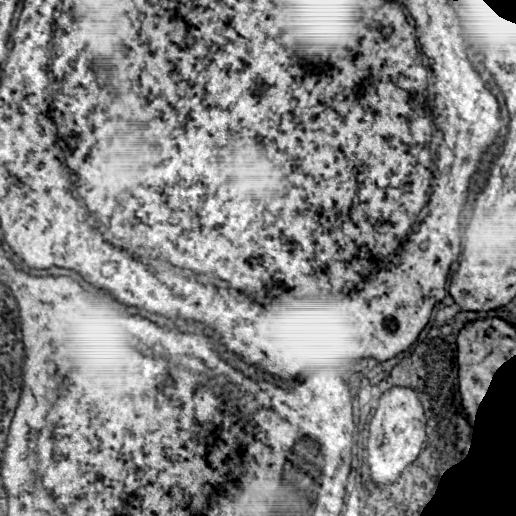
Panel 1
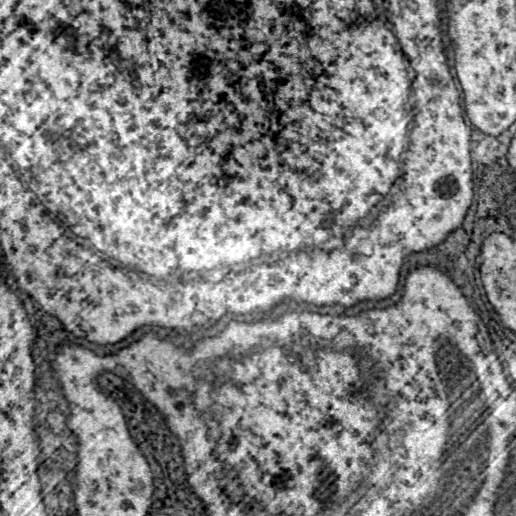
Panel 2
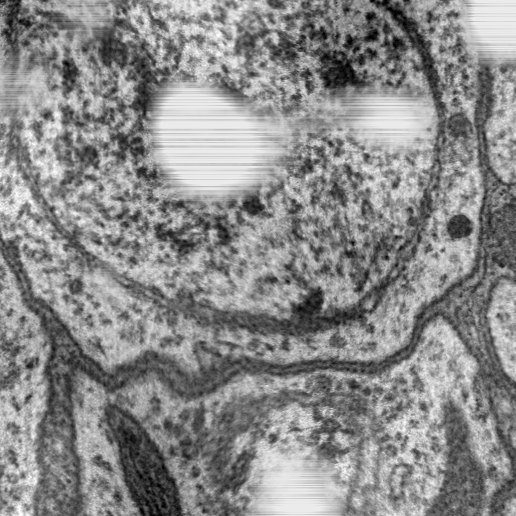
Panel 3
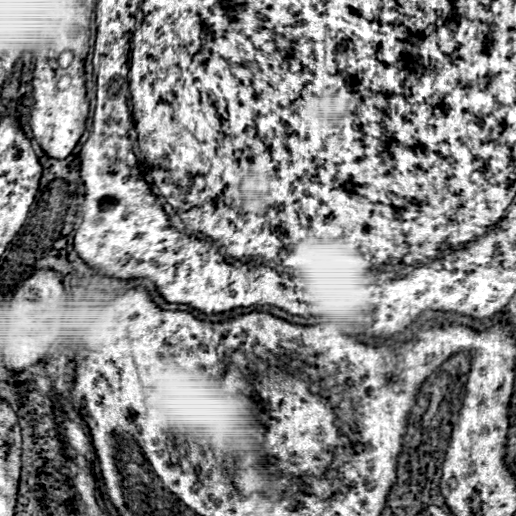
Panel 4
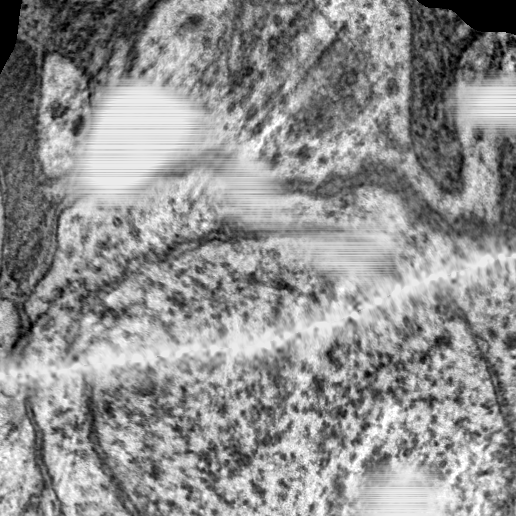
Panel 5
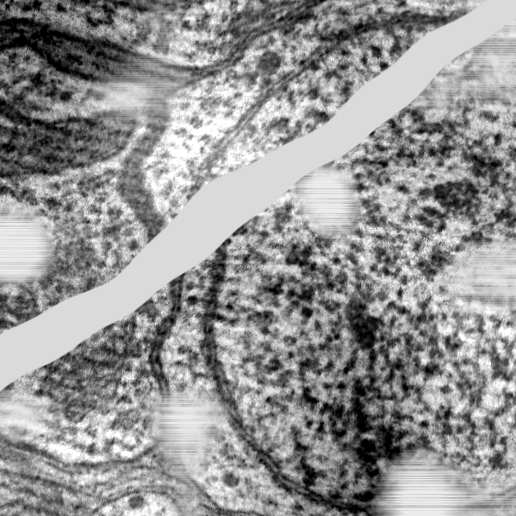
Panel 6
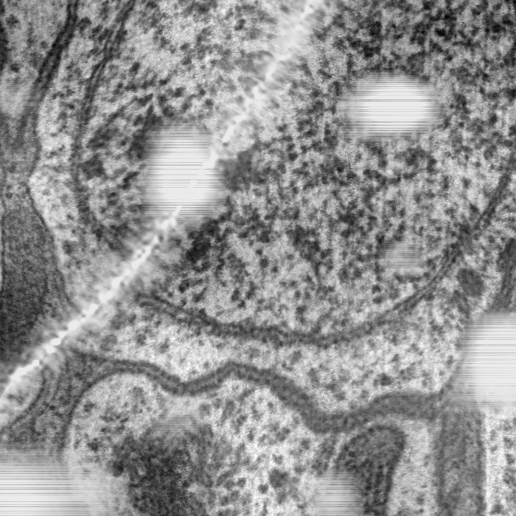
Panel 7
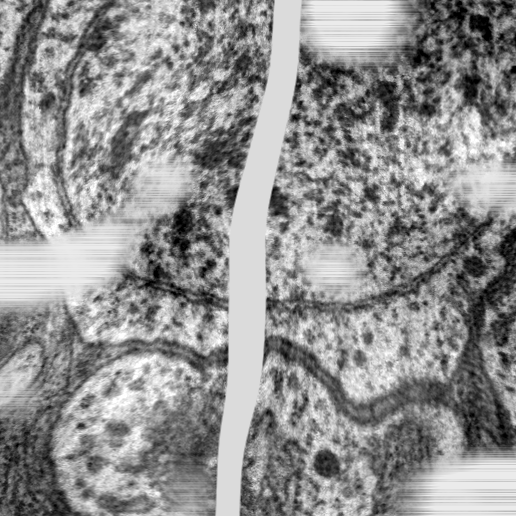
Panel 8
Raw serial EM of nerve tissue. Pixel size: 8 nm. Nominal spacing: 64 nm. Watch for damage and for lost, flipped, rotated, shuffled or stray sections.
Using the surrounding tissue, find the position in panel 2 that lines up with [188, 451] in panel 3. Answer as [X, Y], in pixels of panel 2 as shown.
[193, 402]

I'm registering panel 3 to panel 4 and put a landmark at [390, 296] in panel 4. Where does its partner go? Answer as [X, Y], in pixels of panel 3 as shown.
[188, 344]

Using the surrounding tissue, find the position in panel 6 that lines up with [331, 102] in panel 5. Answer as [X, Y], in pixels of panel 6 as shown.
[93, 238]

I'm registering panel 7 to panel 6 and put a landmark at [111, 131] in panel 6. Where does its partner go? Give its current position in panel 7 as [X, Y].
[387, 439]

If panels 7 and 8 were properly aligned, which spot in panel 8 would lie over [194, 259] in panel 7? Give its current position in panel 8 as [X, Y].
[177, 238]

